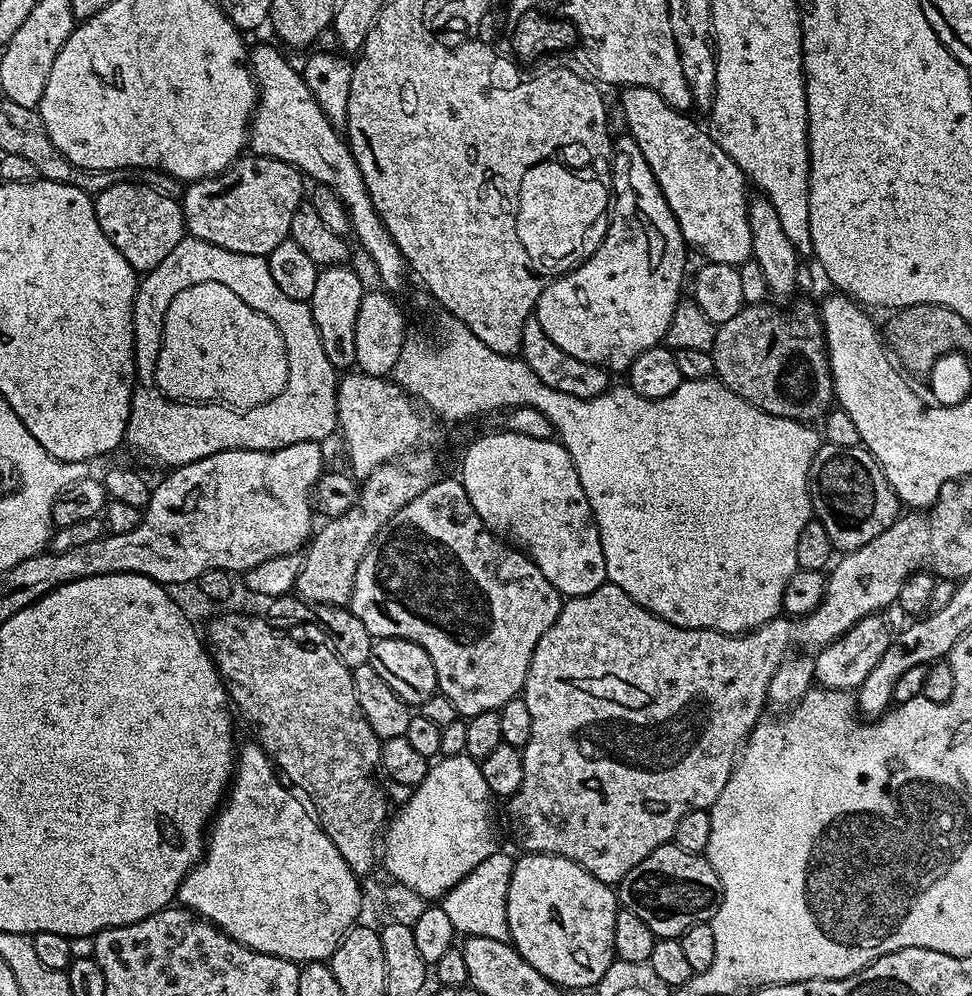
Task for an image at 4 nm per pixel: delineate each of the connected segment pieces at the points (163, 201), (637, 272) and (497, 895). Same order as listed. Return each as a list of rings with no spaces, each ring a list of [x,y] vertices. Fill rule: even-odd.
[[[142,183],[112,184],[94,197],[96,217],[98,226],[102,226],[102,234],[114,242],[118,254],[122,254],[122,258],[126,258],[126,262],[130,262],[137,273],[151,272],[184,239],[184,210],[174,201],[171,195],[165,195]]]
[[[617,135],[614,152],[610,161],[614,203],[608,233],[591,256],[544,287],[534,318],[546,330],[550,342],[566,350],[566,354],[581,362],[607,365],[613,373],[623,373],[638,354],[663,341],[670,318],[682,299],[680,287],[686,284],[686,245],[678,222],[632,137]]]
[[[497,850],[486,862],[479,864],[473,872],[466,874],[458,886],[454,886],[442,897],[442,906],[450,922],[461,937],[481,936],[508,940],[508,919],[506,918],[506,898],[510,890],[513,857],[508,857],[504,850]]]

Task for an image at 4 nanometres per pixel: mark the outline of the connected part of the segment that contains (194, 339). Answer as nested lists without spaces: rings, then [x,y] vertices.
[[[198,282],[198,286],[186,286],[180,295],[180,396],[193,404],[222,404],[243,410],[257,401],[268,399],[284,383],[286,369],[286,342],[258,310],[246,306],[234,290],[222,286],[222,282]]]

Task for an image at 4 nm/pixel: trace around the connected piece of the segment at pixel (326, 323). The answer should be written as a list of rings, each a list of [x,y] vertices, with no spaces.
[[[344,264],[324,266],[319,269],[314,292],[310,301],[314,330],[318,338],[322,338],[322,350],[326,350],[326,358],[337,370],[348,370],[356,363],[354,350],[354,328],[358,322],[358,308],[362,306],[362,298],[366,285],[354,269]]]

